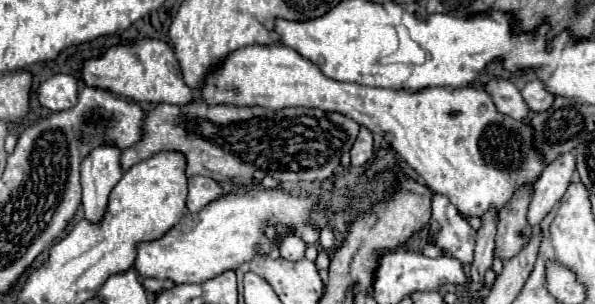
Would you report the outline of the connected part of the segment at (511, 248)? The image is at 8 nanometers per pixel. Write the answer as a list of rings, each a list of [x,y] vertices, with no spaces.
[[[524,183],[508,205],[500,211],[500,225],[498,225],[498,235],[496,235],[496,255],[502,259],[514,257],[526,243],[528,237],[532,235],[532,229],[528,229],[526,213],[530,205],[530,183]]]

